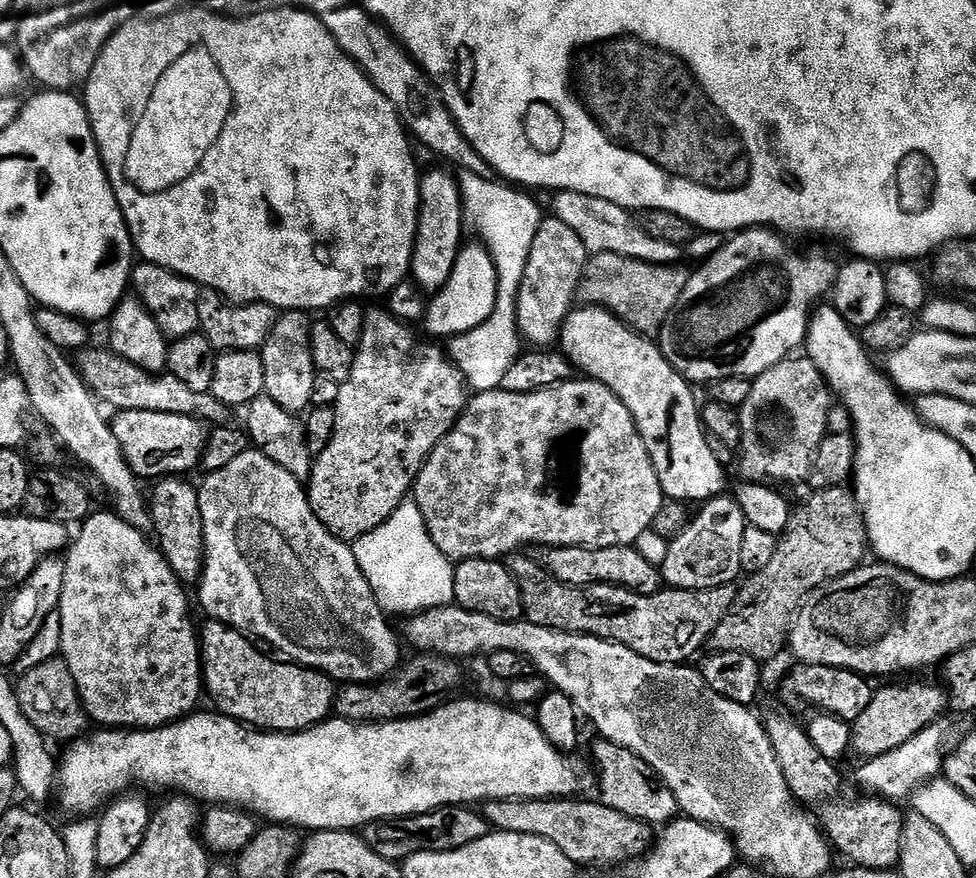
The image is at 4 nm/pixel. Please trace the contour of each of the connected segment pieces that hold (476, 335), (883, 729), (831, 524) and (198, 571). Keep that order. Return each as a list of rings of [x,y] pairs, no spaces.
[[[469,175],[467,179],[468,188],[466,184],[463,197],[471,227],[472,224],[476,227],[480,234],[479,239],[488,245],[488,253],[494,258],[498,270],[498,298],[494,314],[490,314],[490,318],[483,326],[485,333],[489,332],[490,335],[496,336],[496,341],[492,344],[496,352],[480,353],[479,344],[483,342],[485,333],[477,330],[464,336],[451,337],[450,355],[464,375],[465,385],[473,393],[495,392],[500,388],[502,378],[506,378],[506,370],[510,370],[522,348],[516,330],[516,299],[520,293],[526,262],[530,258],[530,246],[534,246],[534,234],[538,234],[542,213],[539,206],[528,197],[531,195],[519,187],[483,176]]]
[[[916,680],[913,684],[888,684],[885,688],[877,687],[873,691],[870,704],[866,706],[866,710],[862,710],[862,714],[858,714],[858,718],[851,721],[851,751],[853,753],[857,752],[860,758],[871,758],[886,754],[890,750],[894,750],[898,746],[910,742],[910,738],[917,736],[923,728],[928,728],[943,717],[940,715],[944,712],[944,704],[946,708],[946,692],[941,685],[939,688],[936,684],[923,684],[922,681]]]
[[[839,486],[813,491],[810,496],[812,497],[800,509],[797,507],[793,511],[786,530],[780,533],[774,558],[770,558],[770,562],[762,566],[762,570],[751,573],[745,579],[748,581],[744,585],[739,585],[736,598],[728,607],[728,613],[712,631],[710,644],[715,651],[750,654],[750,658],[761,662],[774,659],[780,651],[785,651],[790,625],[806,597],[816,589],[823,588],[831,580],[842,578],[865,563],[864,555],[869,555],[870,552],[868,531],[864,525],[864,516],[856,504],[855,495],[847,487]]]
[[[161,478],[150,488],[151,531],[165,562],[172,567],[180,583],[195,585],[204,573],[204,531],[197,485],[187,484],[184,478]]]

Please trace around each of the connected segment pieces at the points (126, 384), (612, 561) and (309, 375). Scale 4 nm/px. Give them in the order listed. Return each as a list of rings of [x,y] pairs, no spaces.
[[[95,346],[89,347],[87,350],[79,353],[78,371],[83,380],[83,387],[101,405],[109,404],[112,410],[125,412],[126,410],[154,410],[154,414],[182,414],[183,416],[194,416],[197,420],[208,426],[224,426],[229,423],[231,416],[234,416],[233,409],[227,404],[223,404],[214,398],[212,392],[199,392],[198,390],[190,390],[190,386],[186,386],[186,382],[174,378],[171,374],[157,374],[155,372],[147,372],[142,370],[142,366],[134,366],[134,362],[126,362],[126,358],[122,358],[117,352],[105,350]]]
[[[619,544],[605,548],[546,548],[536,546],[531,549],[532,559],[537,560],[558,582],[575,588],[584,588],[587,584],[615,584],[634,594],[649,596],[662,590],[662,572],[639,552],[639,547]]]
[[[283,311],[267,336],[260,349],[265,367],[265,395],[293,414],[305,413],[311,407],[311,400],[318,381],[316,365],[313,362],[312,351],[309,348],[309,338],[312,336],[311,317],[302,311]]]

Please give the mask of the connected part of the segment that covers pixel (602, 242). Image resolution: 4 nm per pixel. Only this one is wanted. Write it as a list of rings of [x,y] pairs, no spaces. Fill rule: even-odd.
[[[556,192],[554,198],[554,214],[559,220],[566,222],[566,226],[570,226],[570,230],[574,230],[578,238],[582,238],[589,253],[622,254],[626,258],[638,258],[651,264],[674,264],[681,259],[681,245],[650,238],[650,234],[642,230],[639,219],[629,209],[614,202],[606,202],[606,198],[594,198],[590,194],[577,192]]]

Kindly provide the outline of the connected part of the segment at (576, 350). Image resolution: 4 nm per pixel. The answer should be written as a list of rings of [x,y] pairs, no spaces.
[[[573,307],[560,327],[558,348],[572,363],[577,373],[609,388],[626,406],[626,410],[630,410],[636,429],[646,442],[646,450],[650,454],[665,497],[668,500],[684,502],[688,497],[688,460],[700,460],[700,436],[705,432],[702,408],[699,403],[696,405],[696,396],[692,393],[693,385],[685,380],[684,375],[676,372],[674,366],[670,366],[668,359],[649,337],[639,336],[632,328],[627,328],[613,312],[608,312],[605,308]]]

